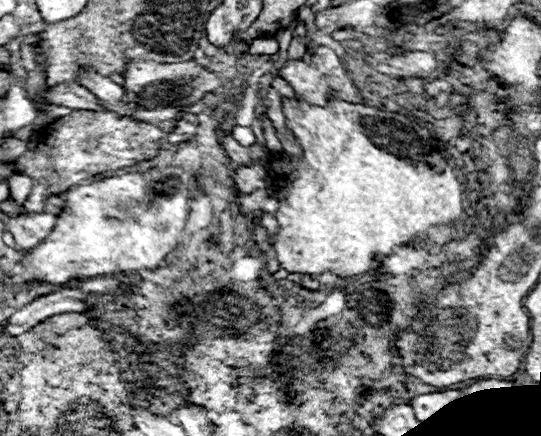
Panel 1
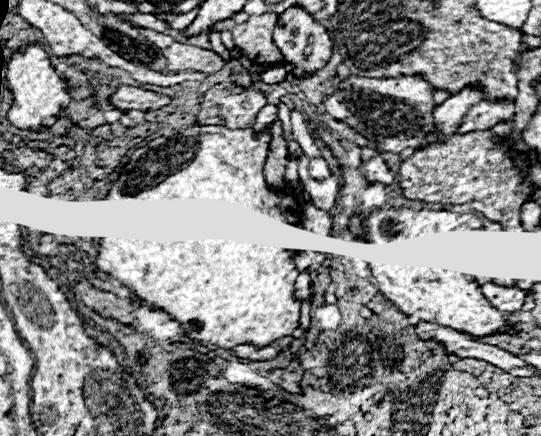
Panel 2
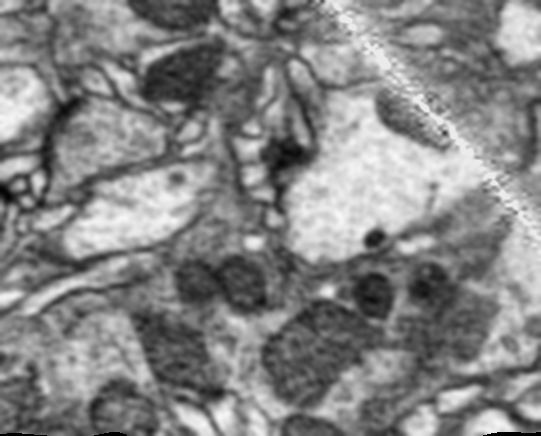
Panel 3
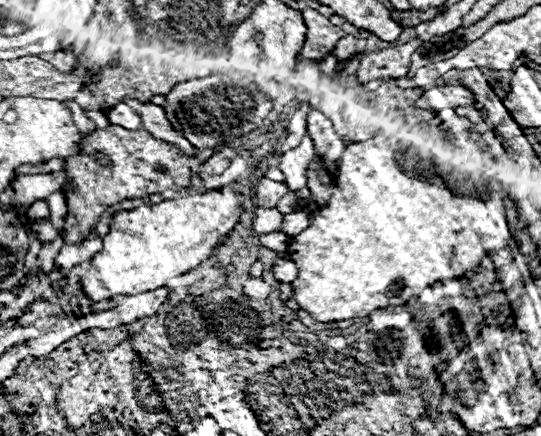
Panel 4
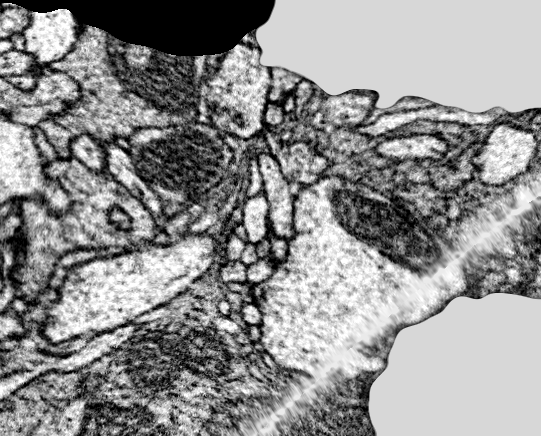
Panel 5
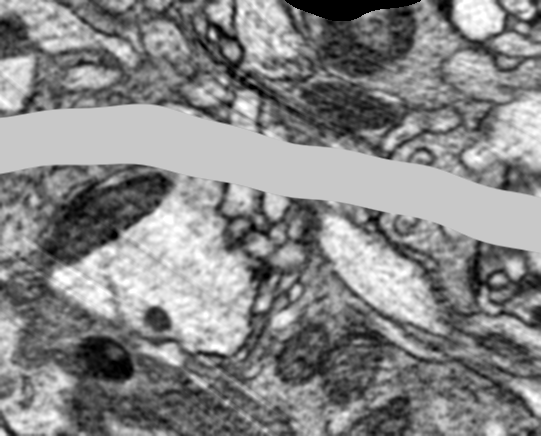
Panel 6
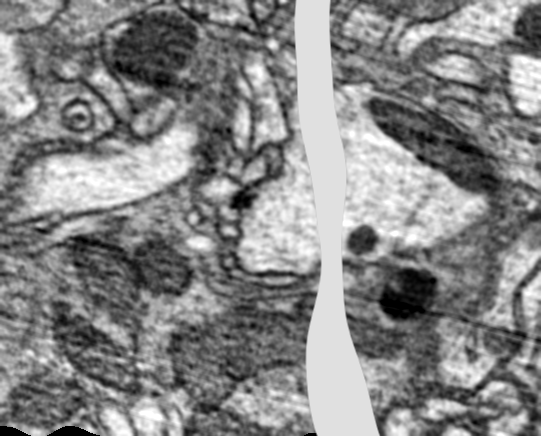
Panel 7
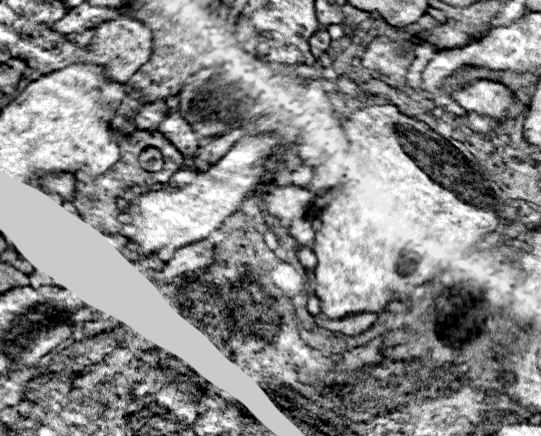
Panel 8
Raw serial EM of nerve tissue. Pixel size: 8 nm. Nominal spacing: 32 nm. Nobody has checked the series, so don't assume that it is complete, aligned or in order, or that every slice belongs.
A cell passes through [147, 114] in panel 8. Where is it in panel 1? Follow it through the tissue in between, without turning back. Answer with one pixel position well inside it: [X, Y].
[70, 95]

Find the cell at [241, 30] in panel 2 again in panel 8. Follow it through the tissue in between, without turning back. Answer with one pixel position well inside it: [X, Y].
[326, 15]

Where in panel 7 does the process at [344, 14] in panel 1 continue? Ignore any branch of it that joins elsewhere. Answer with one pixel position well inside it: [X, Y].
[367, 27]

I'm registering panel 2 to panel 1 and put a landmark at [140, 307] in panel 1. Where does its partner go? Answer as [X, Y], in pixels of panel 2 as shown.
[419, 350]

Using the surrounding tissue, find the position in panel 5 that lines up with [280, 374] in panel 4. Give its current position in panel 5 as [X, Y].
[245, 409]

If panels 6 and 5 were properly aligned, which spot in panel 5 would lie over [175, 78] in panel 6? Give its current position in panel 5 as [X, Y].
[327, 150]

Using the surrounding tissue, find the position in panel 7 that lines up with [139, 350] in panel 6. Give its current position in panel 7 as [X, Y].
[374, 278]

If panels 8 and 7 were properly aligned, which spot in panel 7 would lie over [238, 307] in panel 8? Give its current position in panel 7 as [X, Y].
[145, 266]

